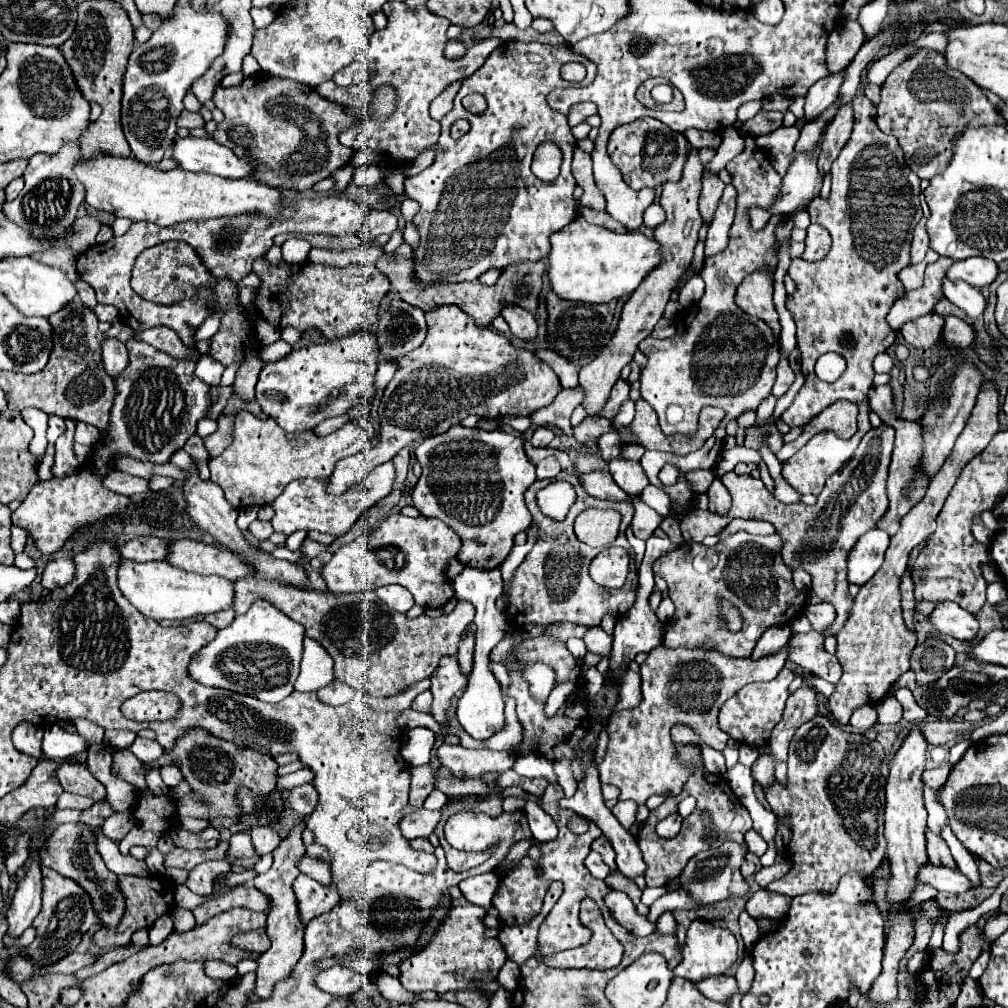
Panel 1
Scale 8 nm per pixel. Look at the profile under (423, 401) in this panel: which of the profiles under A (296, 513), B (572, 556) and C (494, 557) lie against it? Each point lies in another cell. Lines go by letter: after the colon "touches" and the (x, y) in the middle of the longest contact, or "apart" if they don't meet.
A: touches (354, 486)
B: apart
C: touches (437, 433)

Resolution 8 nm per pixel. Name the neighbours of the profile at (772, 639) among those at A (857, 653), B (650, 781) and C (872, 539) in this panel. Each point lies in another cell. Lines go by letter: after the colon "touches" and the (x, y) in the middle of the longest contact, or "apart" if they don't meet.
A: apart
B: touches (770, 654)
C: apart

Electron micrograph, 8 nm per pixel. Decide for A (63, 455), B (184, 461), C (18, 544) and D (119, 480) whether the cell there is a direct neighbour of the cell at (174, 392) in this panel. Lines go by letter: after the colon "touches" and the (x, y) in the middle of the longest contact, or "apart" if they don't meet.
A: touches (70, 474)
B: touches (174, 452)
C: touches (21, 529)
D: touches (113, 490)

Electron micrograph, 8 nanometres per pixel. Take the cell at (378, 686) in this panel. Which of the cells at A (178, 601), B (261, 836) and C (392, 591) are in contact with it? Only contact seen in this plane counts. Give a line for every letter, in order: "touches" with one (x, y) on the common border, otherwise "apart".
A: touches (234, 595)
B: apart
C: touches (387, 605)

